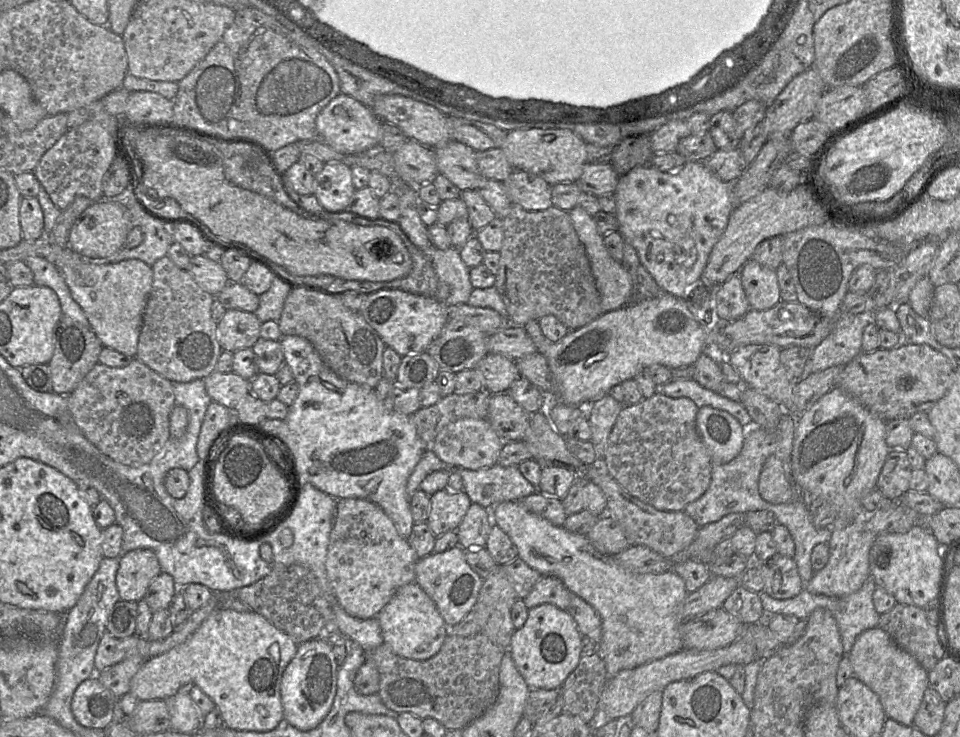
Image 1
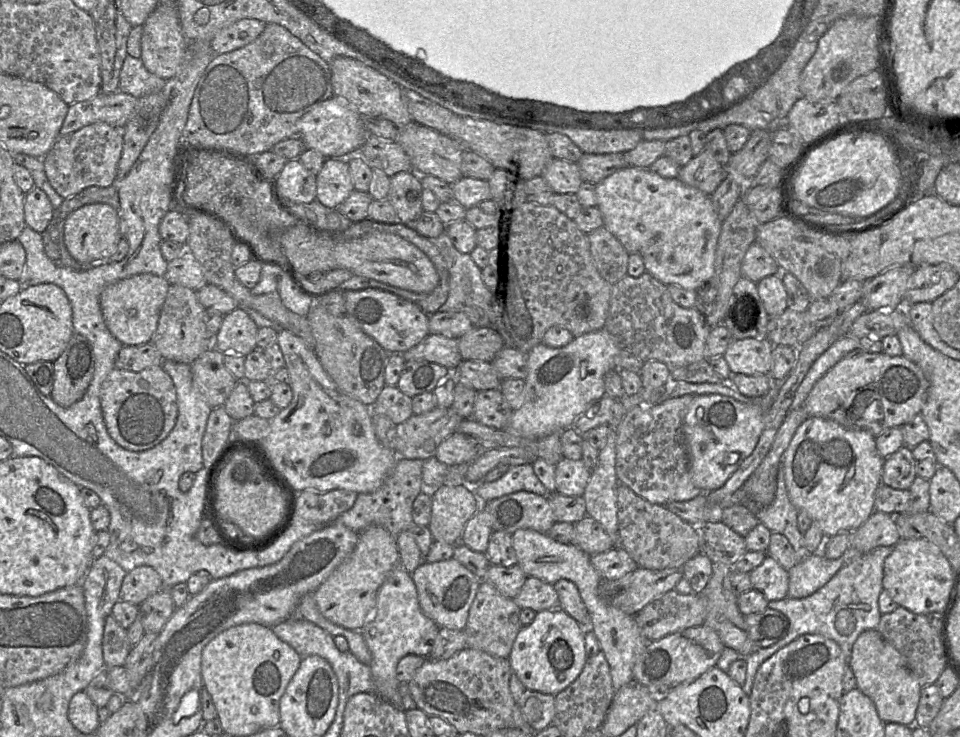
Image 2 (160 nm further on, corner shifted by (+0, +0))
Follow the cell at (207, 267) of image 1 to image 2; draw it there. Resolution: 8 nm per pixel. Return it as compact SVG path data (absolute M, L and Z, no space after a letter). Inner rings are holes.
M187 250L168 262L164 277L169 284L184 286L193 291L207 284L200 264Z

